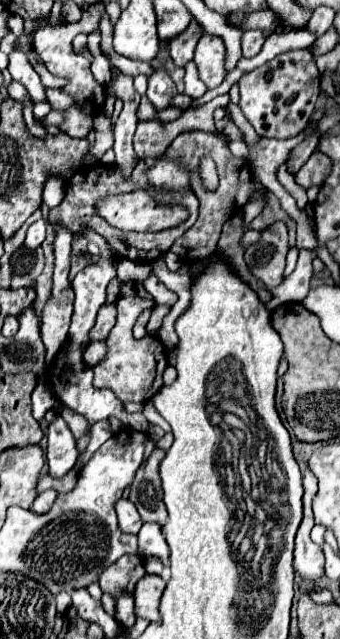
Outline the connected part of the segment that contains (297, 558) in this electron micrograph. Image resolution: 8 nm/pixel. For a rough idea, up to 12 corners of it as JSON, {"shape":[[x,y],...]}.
{"shape":[[303,474],[303,519],[296,533],[294,569],[316,583],[324,575],[324,553],[310,539],[312,500],[318,482]]}

